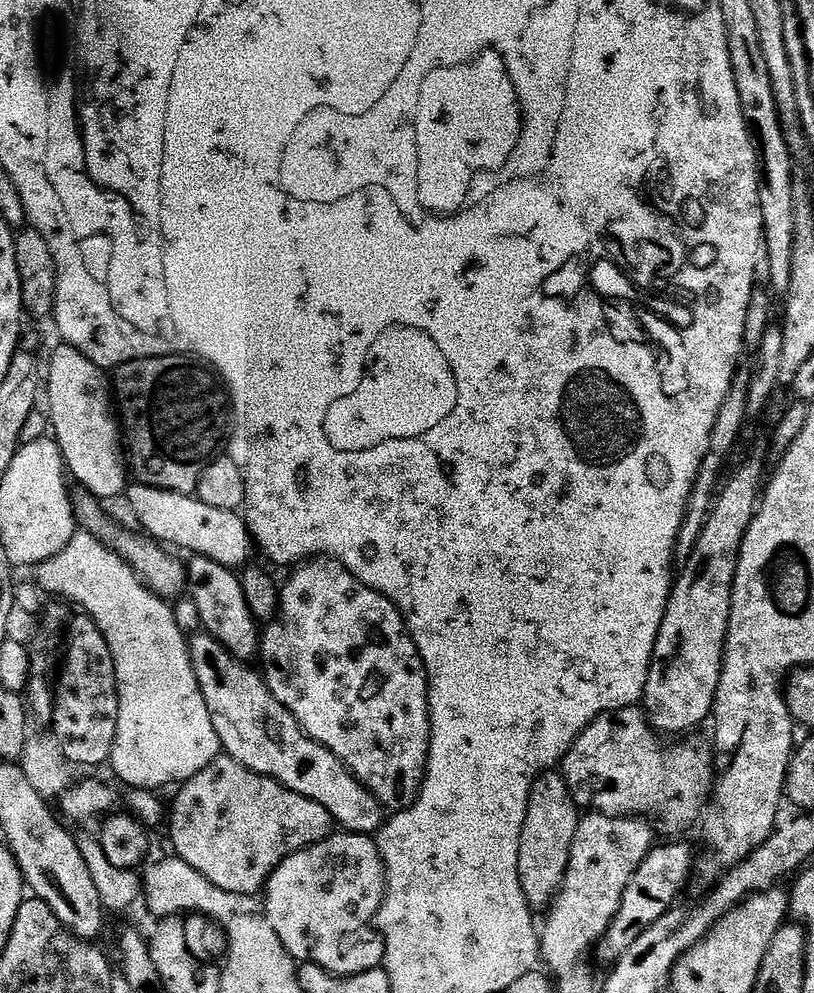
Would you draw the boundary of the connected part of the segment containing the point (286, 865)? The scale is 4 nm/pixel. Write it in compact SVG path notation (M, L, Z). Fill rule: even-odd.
M333 834L288 856L274 869L262 892L262 912L293 961L316 963L335 977L348 977L379 969L384 961L384 942L372 925L383 900L384 864L375 841L364 834Z

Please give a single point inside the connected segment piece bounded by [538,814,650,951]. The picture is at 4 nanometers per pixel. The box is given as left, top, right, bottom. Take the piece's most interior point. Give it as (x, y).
(605, 851)

